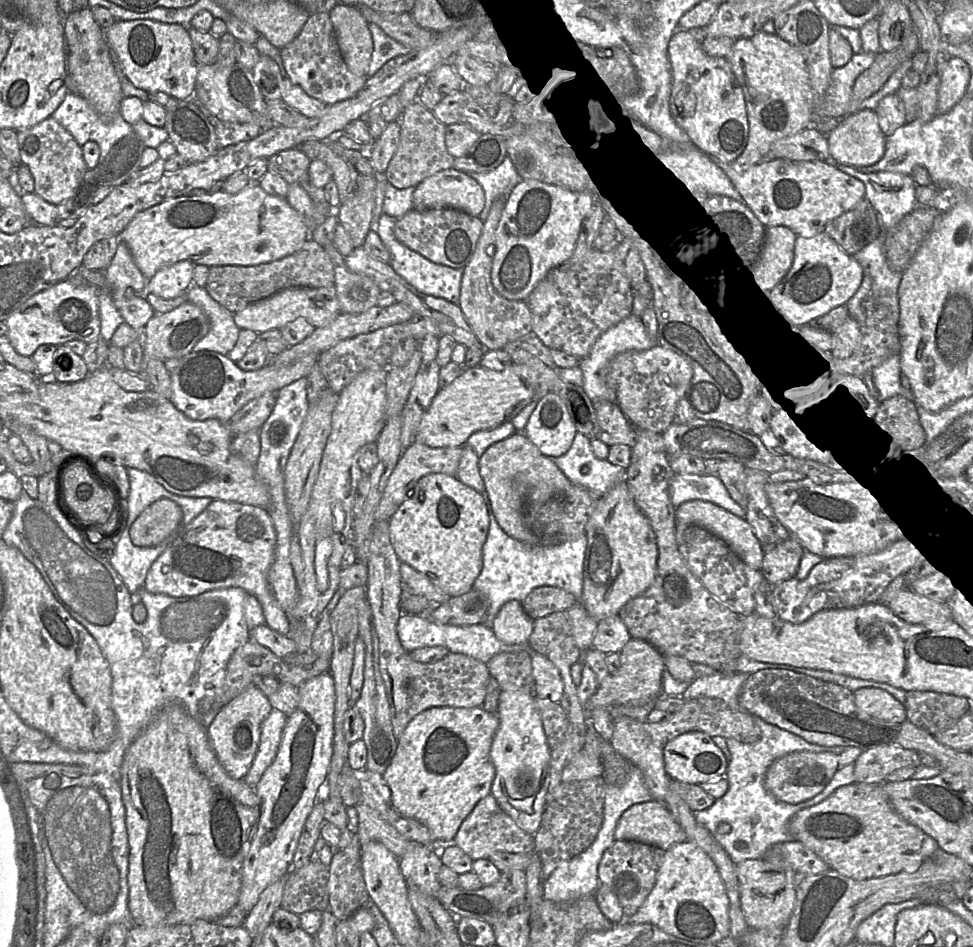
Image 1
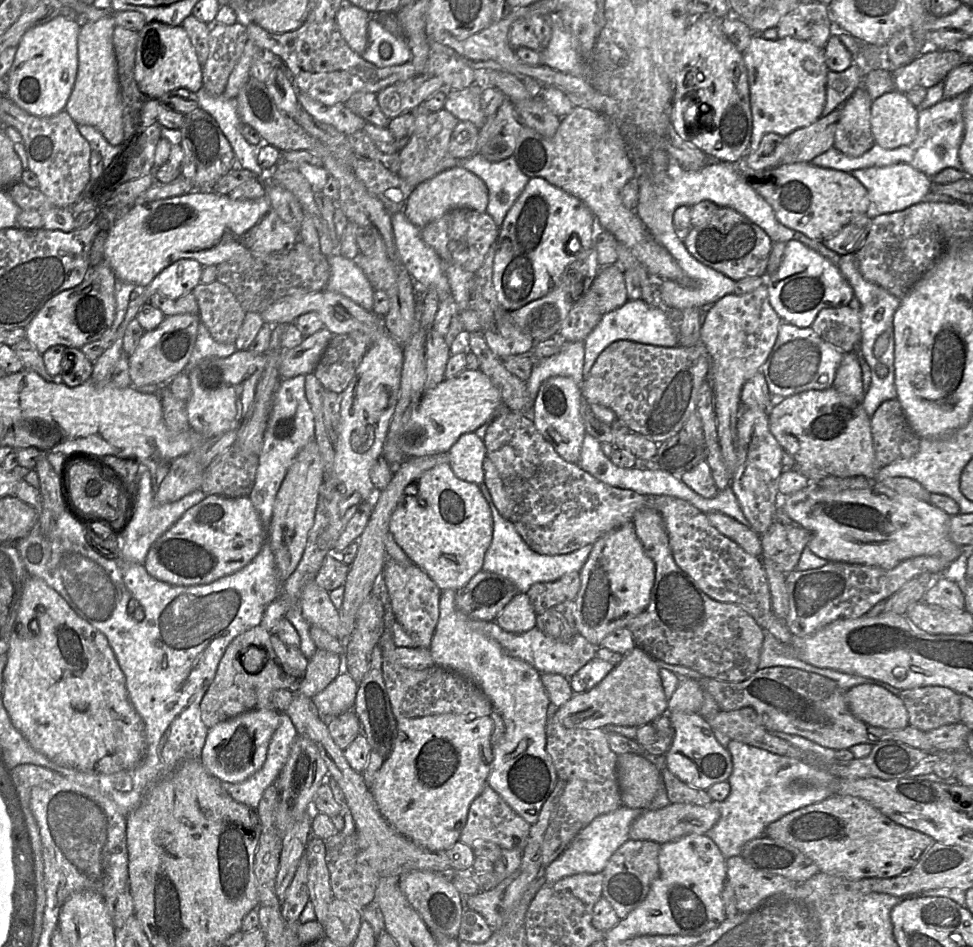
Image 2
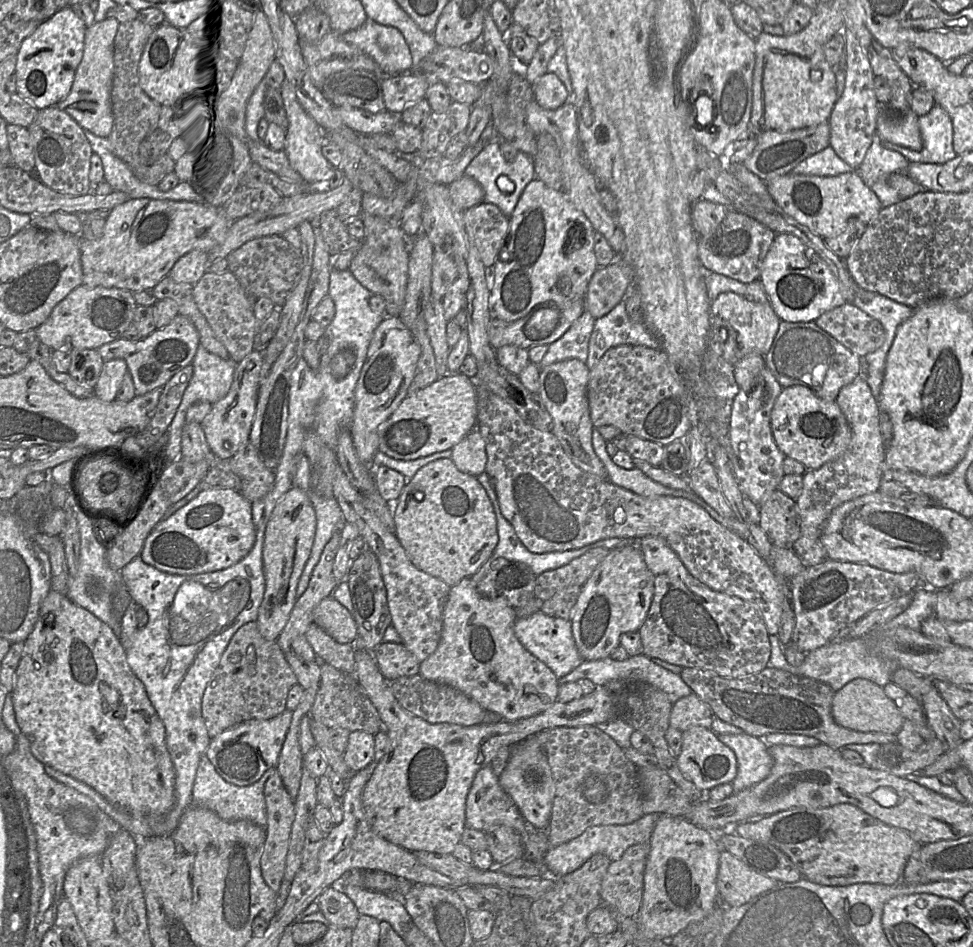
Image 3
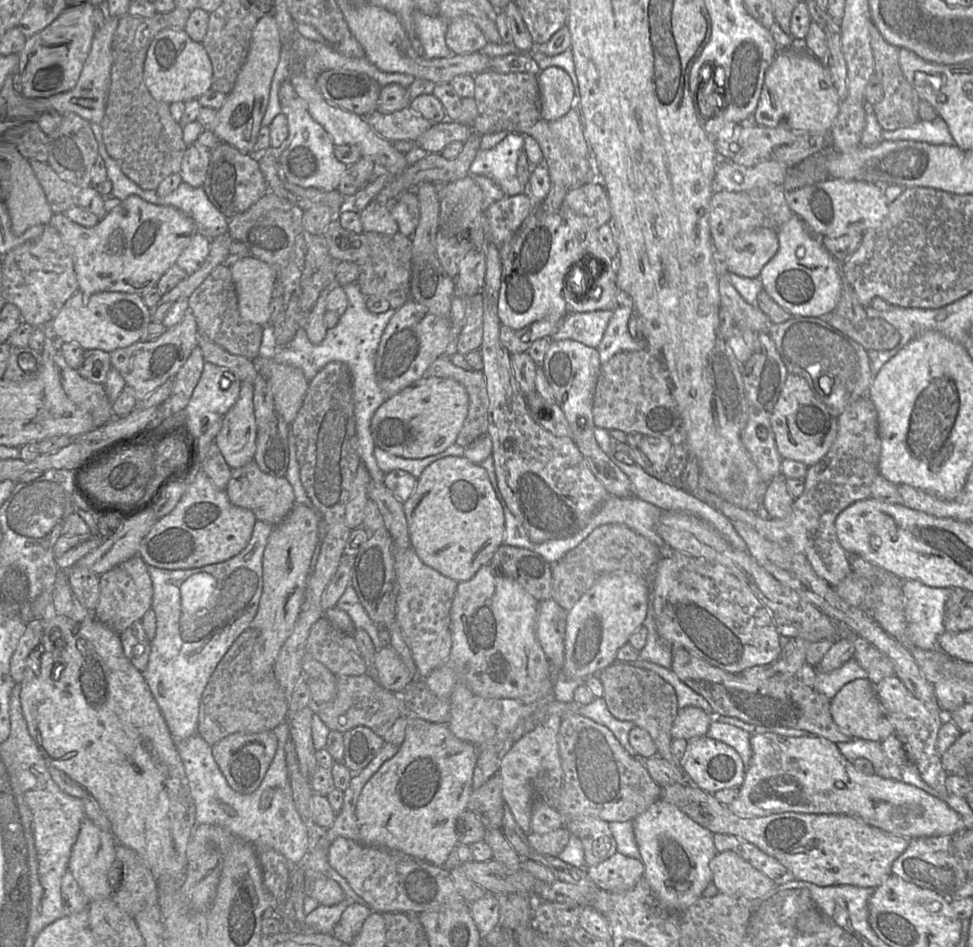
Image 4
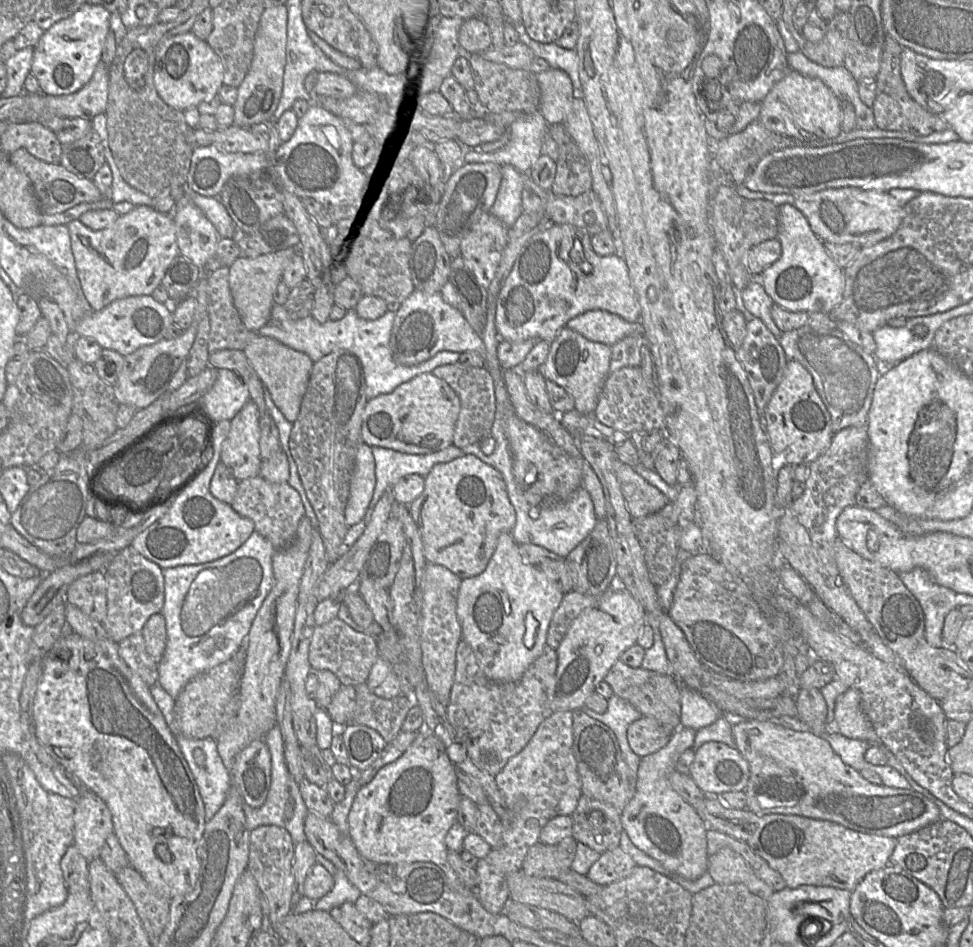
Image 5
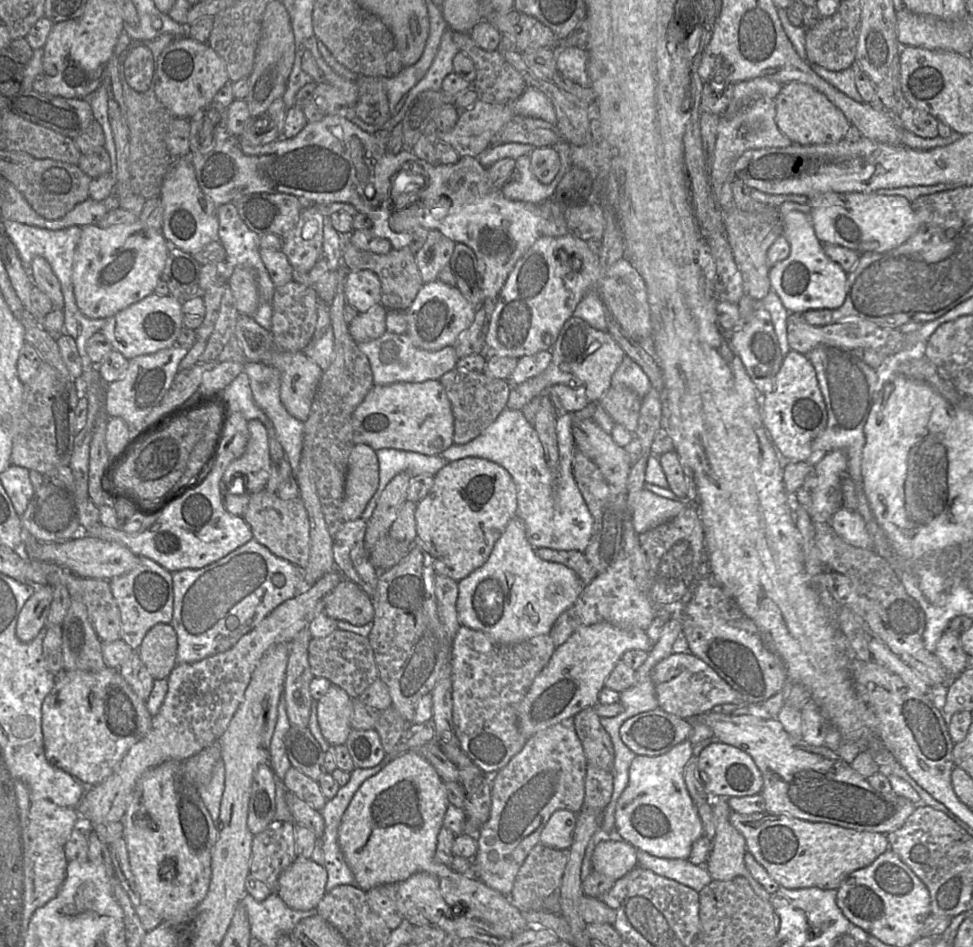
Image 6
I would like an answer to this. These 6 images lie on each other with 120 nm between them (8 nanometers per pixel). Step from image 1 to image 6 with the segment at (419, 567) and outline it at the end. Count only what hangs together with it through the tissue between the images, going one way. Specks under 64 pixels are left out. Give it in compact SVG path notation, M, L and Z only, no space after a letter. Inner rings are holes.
M467 457L449 462L434 476L434 484L415 511L417 541L432 560L434 571L457 582L483 566L509 522L516 516L517 489L510 473L483 458Z

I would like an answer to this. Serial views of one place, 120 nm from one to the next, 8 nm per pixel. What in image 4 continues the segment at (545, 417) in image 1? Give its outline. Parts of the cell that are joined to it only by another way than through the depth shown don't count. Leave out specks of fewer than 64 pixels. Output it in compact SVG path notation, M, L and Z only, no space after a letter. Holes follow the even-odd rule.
M570 339L553 340L550 341L541 367L554 391L556 403L563 410L570 425L570 438L583 455L592 473L612 496L619 498L633 496L630 479L599 447L594 434L596 426L593 421L593 399L601 369L598 350Z

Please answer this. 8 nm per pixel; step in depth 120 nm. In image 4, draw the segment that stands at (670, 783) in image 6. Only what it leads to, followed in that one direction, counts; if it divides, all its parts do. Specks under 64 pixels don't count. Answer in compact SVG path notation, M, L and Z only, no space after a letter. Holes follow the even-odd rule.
M695 706L679 709L671 729L672 739L689 740L704 736L714 717ZM662 799L654 802L632 823L645 866L643 877L666 908L674 912L685 911L703 896L703 891L713 881L710 862L718 853L713 833L693 821L678 807Z

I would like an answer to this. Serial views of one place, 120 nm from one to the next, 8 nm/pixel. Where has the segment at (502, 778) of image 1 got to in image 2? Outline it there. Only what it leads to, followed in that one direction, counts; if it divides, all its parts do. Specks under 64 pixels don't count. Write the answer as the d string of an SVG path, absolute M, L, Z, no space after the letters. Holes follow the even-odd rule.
M444 590L440 596L440 616L430 646L434 665L454 671L475 683L499 712L505 726L502 738L492 746L493 761L487 783L530 825L538 821L541 808L556 782L557 774L546 751L546 722L550 700L541 681L541 673L527 662L508 655L502 647L480 630L479 621L460 612L455 605L456 590Z

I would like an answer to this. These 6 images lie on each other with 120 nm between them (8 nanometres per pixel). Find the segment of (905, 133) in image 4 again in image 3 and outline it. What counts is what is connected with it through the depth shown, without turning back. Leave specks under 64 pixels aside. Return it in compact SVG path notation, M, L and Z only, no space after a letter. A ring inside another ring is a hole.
M935 104L927 114L919 117L919 130L923 140L920 151L889 142L883 142L883 145L899 151L910 163L943 164L957 156L953 147L952 121L941 106Z

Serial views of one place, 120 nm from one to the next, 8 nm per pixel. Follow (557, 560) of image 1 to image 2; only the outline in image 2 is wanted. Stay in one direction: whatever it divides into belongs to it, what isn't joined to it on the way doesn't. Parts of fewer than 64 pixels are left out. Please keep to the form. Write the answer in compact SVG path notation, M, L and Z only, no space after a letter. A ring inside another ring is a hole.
M485 482L480 490L487 501L493 518L492 542L486 551L482 570L498 574L511 581L519 593L527 593L535 583L553 582L571 572L580 572L586 562L593 544L585 545L573 552L561 555L542 555L534 552L516 531L510 520L501 516L497 510Z

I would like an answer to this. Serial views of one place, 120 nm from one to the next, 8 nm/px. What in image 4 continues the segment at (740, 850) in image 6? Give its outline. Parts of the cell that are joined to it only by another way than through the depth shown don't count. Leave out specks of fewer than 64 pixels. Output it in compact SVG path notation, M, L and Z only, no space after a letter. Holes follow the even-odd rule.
M733 851L717 853L710 862L713 882L719 892L749 900L762 897L776 885Z

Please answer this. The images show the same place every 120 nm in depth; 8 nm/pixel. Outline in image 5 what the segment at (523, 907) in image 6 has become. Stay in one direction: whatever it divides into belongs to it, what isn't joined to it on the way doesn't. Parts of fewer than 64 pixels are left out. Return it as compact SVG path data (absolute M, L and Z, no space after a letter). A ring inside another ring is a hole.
M573 837L564 838L554 845L539 841L528 849L522 871L532 877L557 879L561 873L571 869L576 844Z

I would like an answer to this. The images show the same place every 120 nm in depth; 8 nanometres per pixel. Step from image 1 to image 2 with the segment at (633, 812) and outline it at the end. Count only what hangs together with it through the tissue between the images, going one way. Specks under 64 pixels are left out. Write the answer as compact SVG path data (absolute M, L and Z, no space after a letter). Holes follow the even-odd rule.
M711 802L704 806L670 803L658 810L648 810L632 822L629 839L651 840L662 845L689 834L705 834L720 818L718 803L720 802Z

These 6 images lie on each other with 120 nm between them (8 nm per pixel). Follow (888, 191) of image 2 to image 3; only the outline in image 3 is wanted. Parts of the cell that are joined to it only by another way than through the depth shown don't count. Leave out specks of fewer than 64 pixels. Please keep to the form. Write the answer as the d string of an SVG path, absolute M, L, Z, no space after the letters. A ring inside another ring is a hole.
M876 133L862 163L853 171L859 174L877 195L882 207L886 208L902 200L898 192L888 185L888 177L893 173L905 173L909 164L899 151L886 148Z

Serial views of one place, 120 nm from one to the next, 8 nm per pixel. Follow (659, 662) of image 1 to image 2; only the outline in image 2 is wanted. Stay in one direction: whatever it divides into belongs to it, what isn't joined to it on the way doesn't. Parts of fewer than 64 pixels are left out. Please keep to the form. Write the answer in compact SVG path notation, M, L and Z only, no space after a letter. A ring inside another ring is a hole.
M635 646L591 690L574 694L554 713L555 719L566 728L595 729L607 725L635 726L652 723L667 713L665 696L657 660Z

